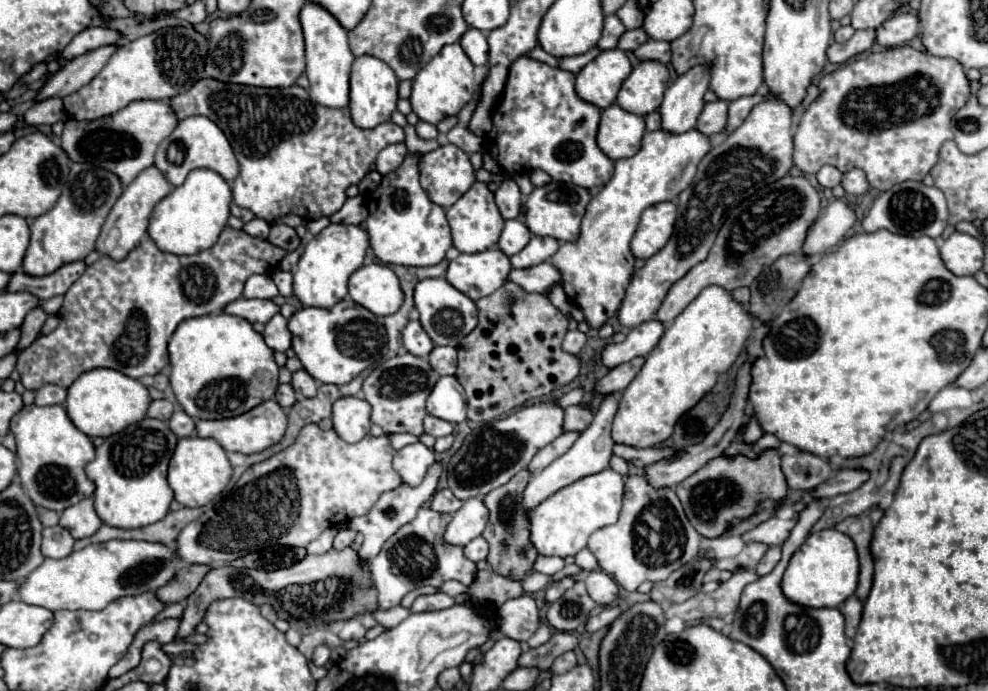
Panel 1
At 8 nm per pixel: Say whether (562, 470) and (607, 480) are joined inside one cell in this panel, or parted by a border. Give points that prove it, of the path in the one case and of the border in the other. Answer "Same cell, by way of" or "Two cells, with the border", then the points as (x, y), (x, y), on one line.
Two cells, with the border (559, 490), (567, 487), (567, 485), (571, 485), (571, 483), (575, 483), (575, 481), (579, 481), (583, 477), (588, 477), (610, 468)

